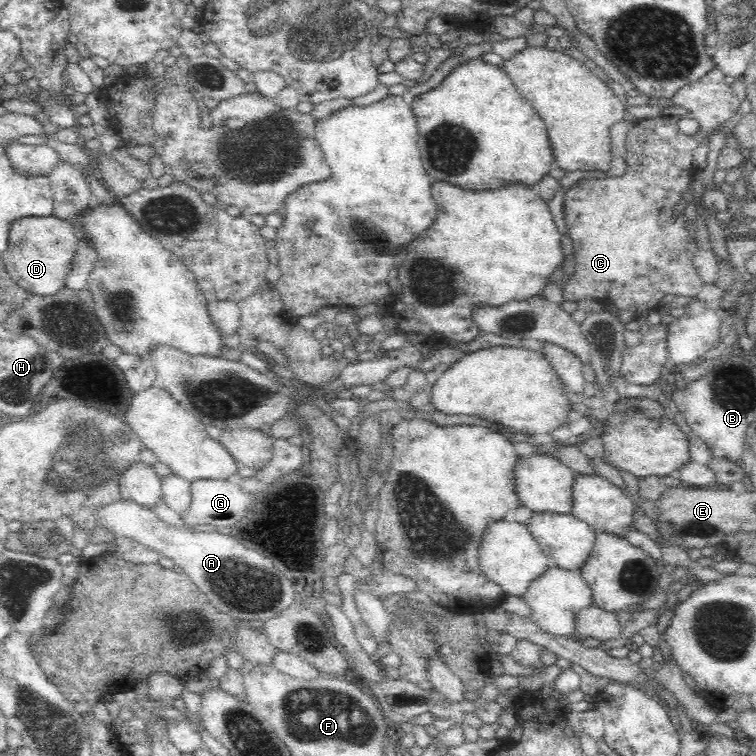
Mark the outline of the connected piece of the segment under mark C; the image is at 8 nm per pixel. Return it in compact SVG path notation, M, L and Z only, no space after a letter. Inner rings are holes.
M716 68L705 77L692 84L683 86L671 98L674 106L682 106L688 112L682 116L658 116L638 121L625 138L625 172L614 177L595 179L586 176L568 188L562 202L562 212L567 226L567 232L574 244L573 257L575 271L561 284L564 300L578 302L580 299L592 297L600 300L605 308L618 309L618 318L624 322L636 316L648 316L656 311L662 298L666 296L684 296L694 298L702 286L703 280L694 267L694 254L698 252L697 235L688 232L688 226L696 224L696 211L693 207L679 215L674 215L674 206L679 204L692 184L697 167L692 159L692 152L704 142L720 124L730 120L740 111L740 102L725 81L724 73ZM681 118L692 118L698 122L698 132L688 136L680 131L678 122Z

